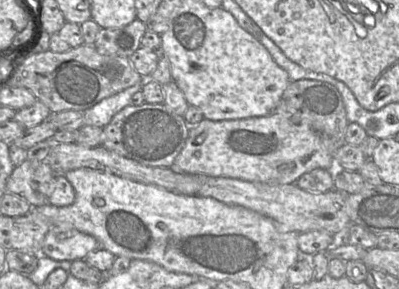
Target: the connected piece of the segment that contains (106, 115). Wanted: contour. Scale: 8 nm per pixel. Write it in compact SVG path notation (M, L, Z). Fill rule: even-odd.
M144 78L142 81L134 84L123 91L107 97L93 107L85 110L84 125L105 127L112 119L112 117L121 111L126 106L130 105L131 97L138 91L141 91L144 85Z

